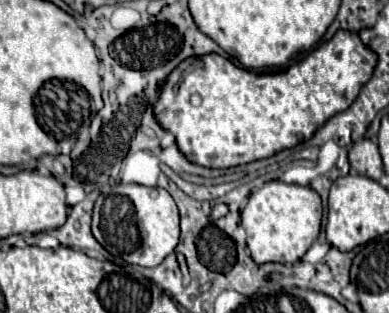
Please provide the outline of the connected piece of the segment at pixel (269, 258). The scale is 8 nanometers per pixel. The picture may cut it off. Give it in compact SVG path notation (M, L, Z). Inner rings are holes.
M269 181L251 193L241 213L241 225L247 231L247 247L255 263L295 263L319 235L321 197L311 187Z

